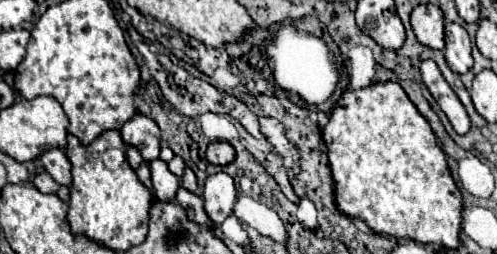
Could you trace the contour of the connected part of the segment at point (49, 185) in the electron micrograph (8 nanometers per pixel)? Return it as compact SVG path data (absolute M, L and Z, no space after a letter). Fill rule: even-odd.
M40 172L40 174L36 174L34 176L34 180L32 180L32 184L40 190L40 192L44 192L44 194L50 194L50 192L56 192L60 186L52 180L52 176L50 174L46 174L46 172Z

